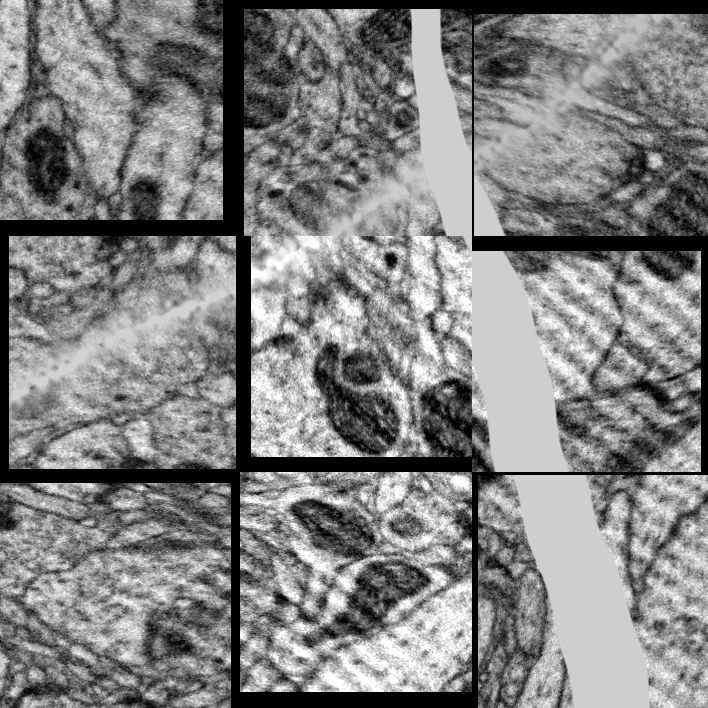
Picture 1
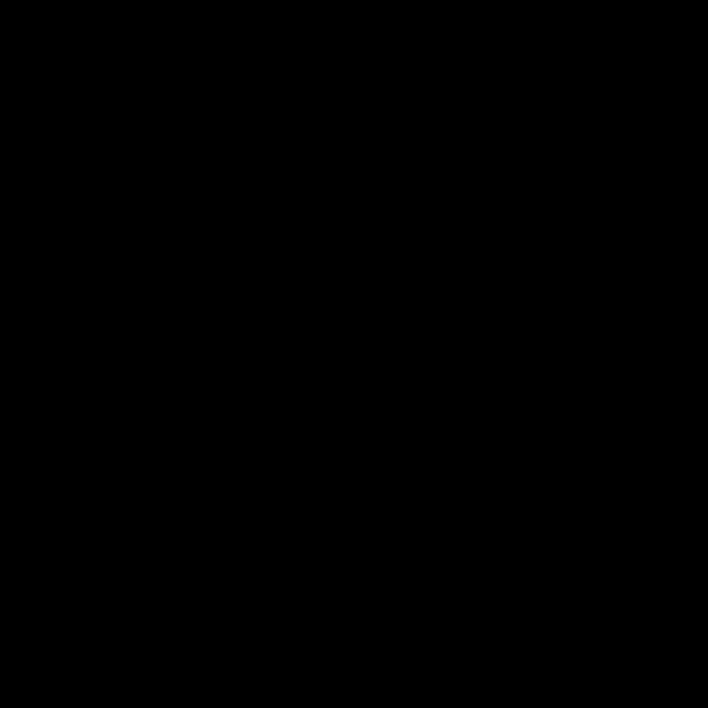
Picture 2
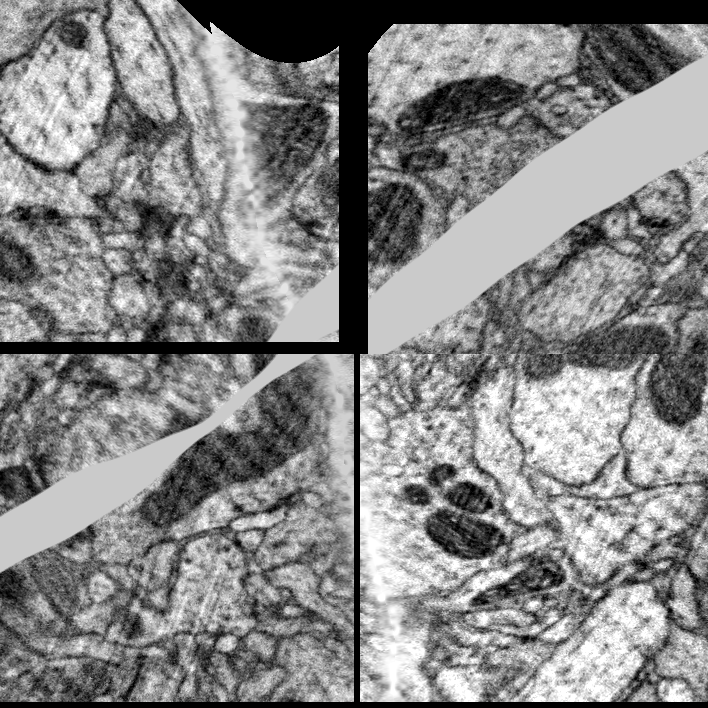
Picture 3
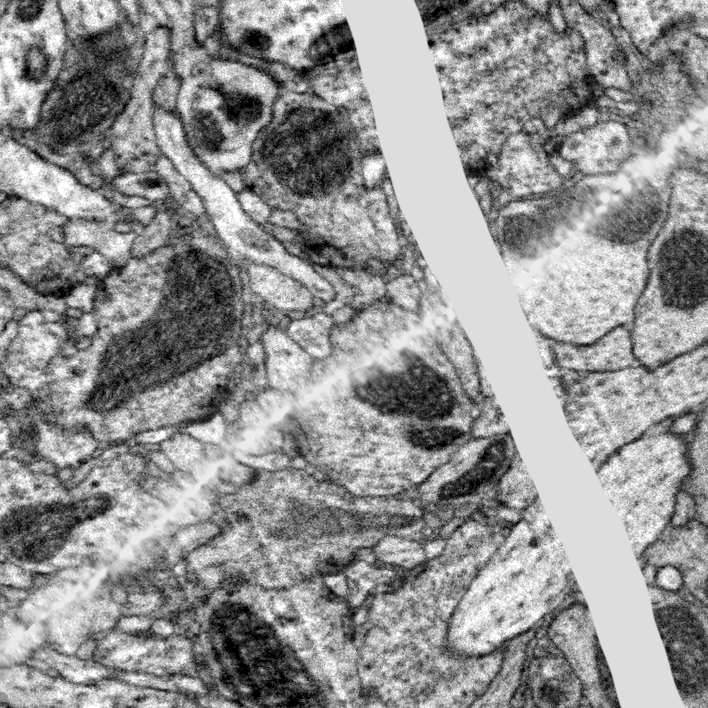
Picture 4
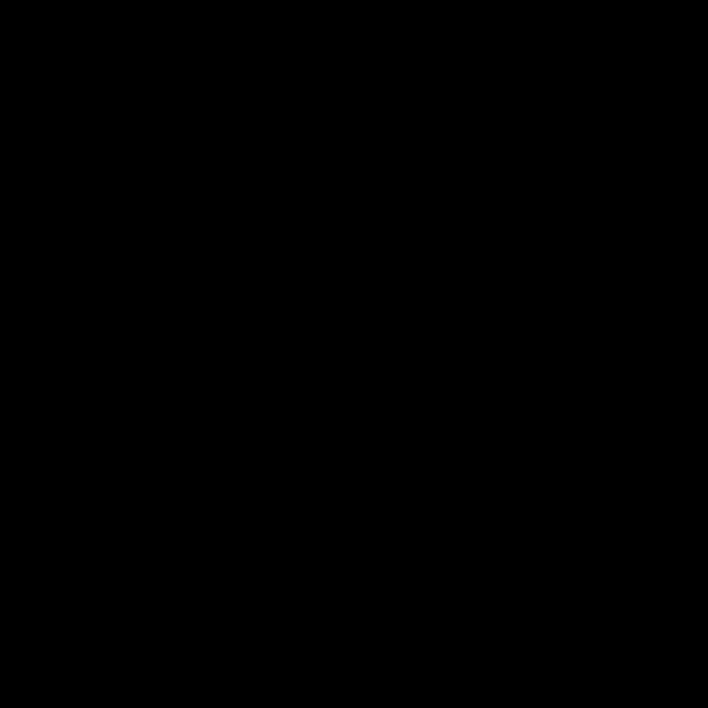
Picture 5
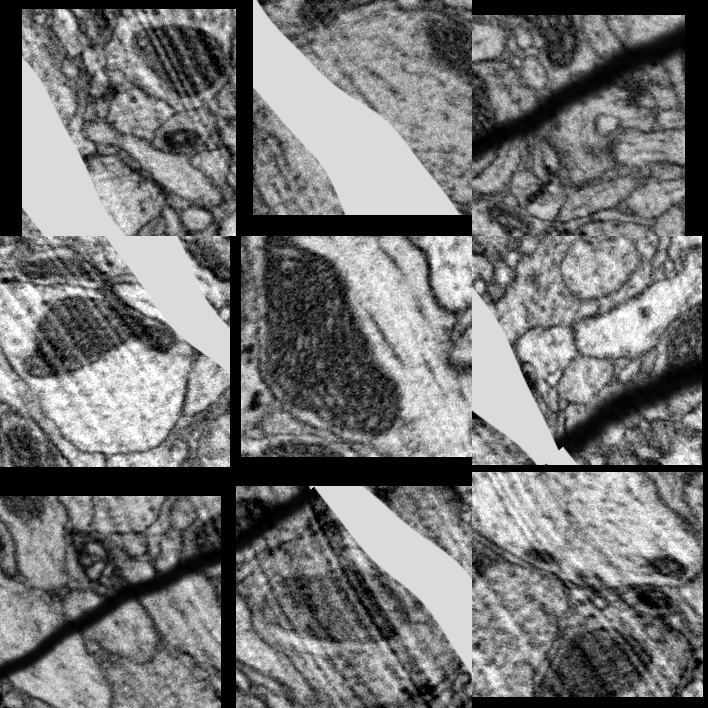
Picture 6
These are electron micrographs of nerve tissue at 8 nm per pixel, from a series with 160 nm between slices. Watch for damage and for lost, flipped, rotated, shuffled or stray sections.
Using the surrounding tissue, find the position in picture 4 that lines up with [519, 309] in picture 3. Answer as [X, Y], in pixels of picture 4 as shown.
[482, 160]

